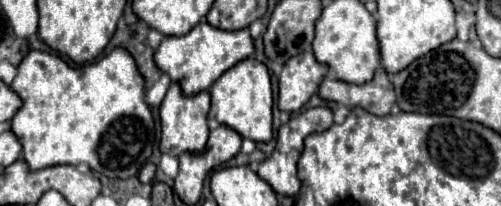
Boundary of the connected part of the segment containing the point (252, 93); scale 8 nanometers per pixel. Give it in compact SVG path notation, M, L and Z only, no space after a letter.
M246 58L226 70L210 88L212 108L210 118L218 120L218 124L234 128L242 138L250 138L254 142L270 142L272 140L272 84L268 68L256 60Z

